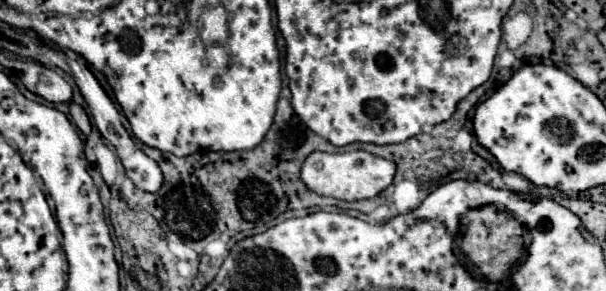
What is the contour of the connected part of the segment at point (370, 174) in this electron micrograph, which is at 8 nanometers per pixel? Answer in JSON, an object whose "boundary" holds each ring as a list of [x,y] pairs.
{"boundary":[[[356,150],[356,152],[330,153],[314,152],[306,158],[302,164],[300,176],[302,182],[316,194],[320,196],[330,196],[338,200],[364,200],[364,198],[374,198],[382,190],[386,190],[396,174],[396,164],[392,160],[374,156],[366,150]]]}

